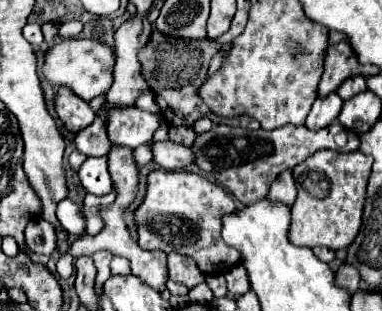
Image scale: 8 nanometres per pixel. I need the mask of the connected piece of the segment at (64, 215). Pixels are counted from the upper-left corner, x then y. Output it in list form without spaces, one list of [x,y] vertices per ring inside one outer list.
[[[65,198],[65,200],[61,200],[59,204],[57,204],[57,220],[59,220],[59,224],[69,232],[69,234],[73,234],[73,236],[79,236],[79,234],[83,234],[85,232],[85,220],[83,220],[83,216],[81,216],[81,212],[79,212],[79,206],[75,204],[75,202],[71,202],[69,198]]]

